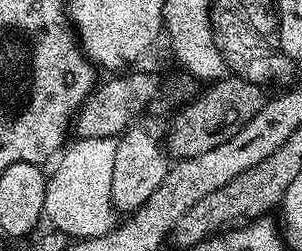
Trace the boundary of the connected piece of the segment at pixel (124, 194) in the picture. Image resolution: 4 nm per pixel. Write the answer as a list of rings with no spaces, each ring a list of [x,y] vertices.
[[[150,118],[134,122],[121,133],[113,145],[113,165],[111,166],[111,202],[118,213],[128,214],[155,194],[159,182],[167,174],[170,161],[163,147],[163,128]]]

